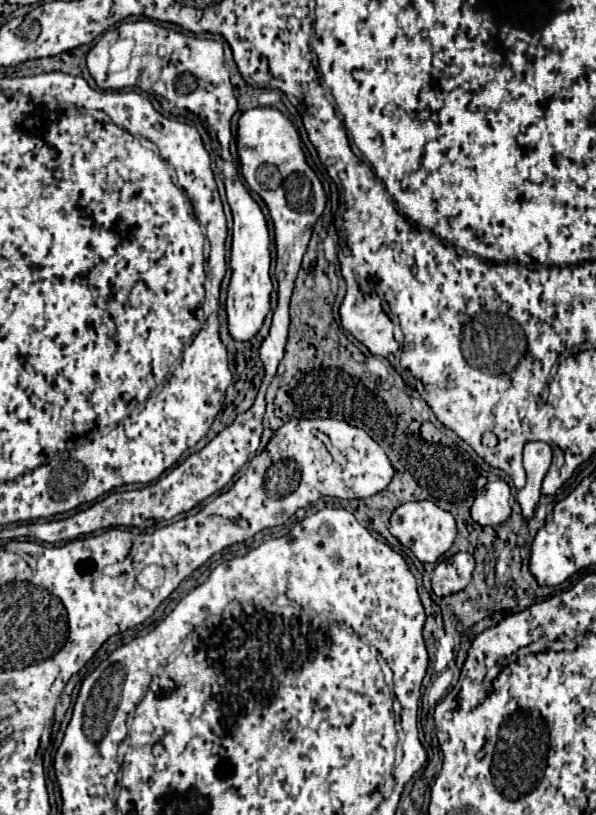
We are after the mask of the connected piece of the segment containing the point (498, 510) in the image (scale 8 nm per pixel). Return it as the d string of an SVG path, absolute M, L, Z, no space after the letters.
M498 479L486 483L478 491L474 505L470 509L472 519L478 525L500 525L510 517L510 487L506 481Z

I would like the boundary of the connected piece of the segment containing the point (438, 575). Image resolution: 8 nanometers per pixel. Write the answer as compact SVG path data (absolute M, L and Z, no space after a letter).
M456 553L448 561L440 561L432 575L432 591L438 597L462 591L474 571L474 557L470 553Z

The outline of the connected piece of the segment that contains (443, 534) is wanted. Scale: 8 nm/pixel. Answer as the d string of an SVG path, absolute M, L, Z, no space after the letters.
M410 501L410 503L400 505L392 513L388 529L402 545L406 545L424 563L436 563L452 547L452 543L456 539L454 517L432 501Z

